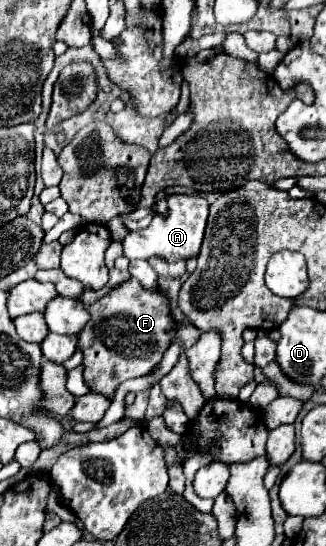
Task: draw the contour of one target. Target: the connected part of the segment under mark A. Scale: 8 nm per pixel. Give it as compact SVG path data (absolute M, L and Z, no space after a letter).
M172 195L168 197L168 209L170 215L164 219L162 215L154 215L152 223L146 229L128 233L122 239L124 255L128 259L150 259L150 257L162 257L170 263L174 261L188 261L190 257L196 257L202 245L206 217L208 217L208 201L204 197L192 197L192 195Z

